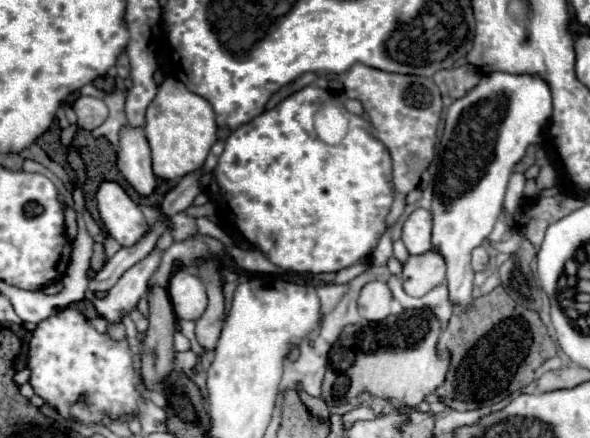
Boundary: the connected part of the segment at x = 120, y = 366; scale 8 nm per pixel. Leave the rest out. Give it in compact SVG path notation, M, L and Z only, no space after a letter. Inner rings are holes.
M64 308L58 316L42 320L32 332L28 368L32 370L30 384L34 392L64 418L102 422L102 416L132 416L142 404L128 342L114 342L108 334L96 332L88 320L72 308Z

